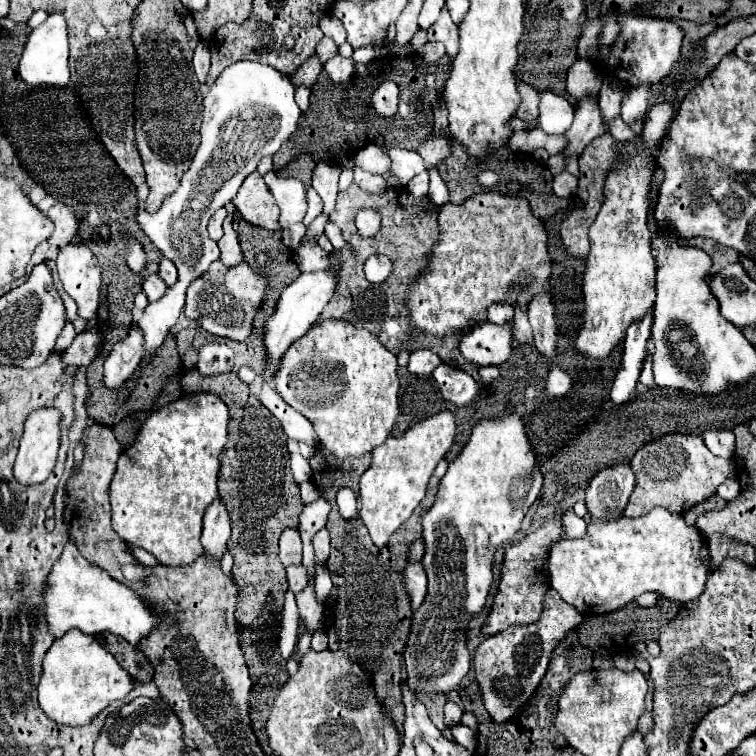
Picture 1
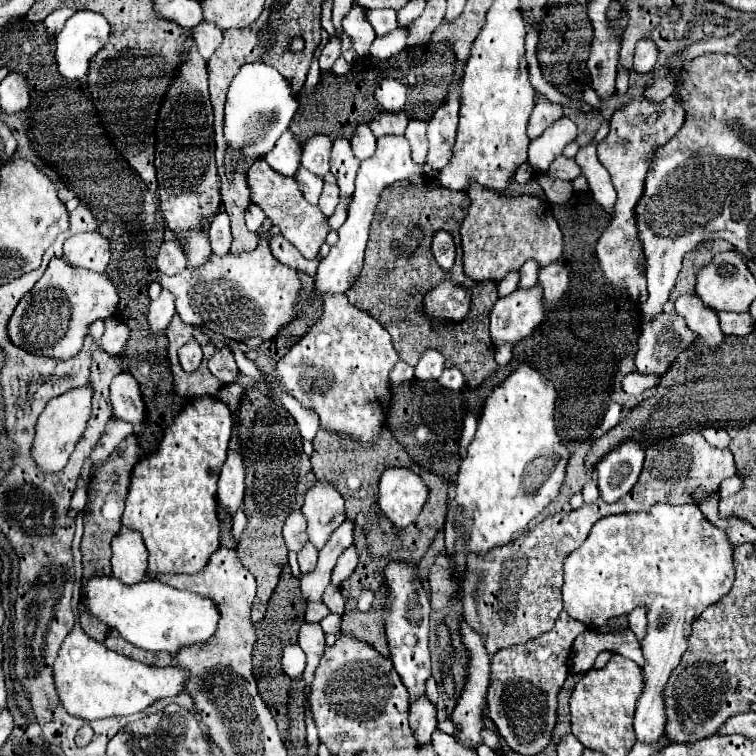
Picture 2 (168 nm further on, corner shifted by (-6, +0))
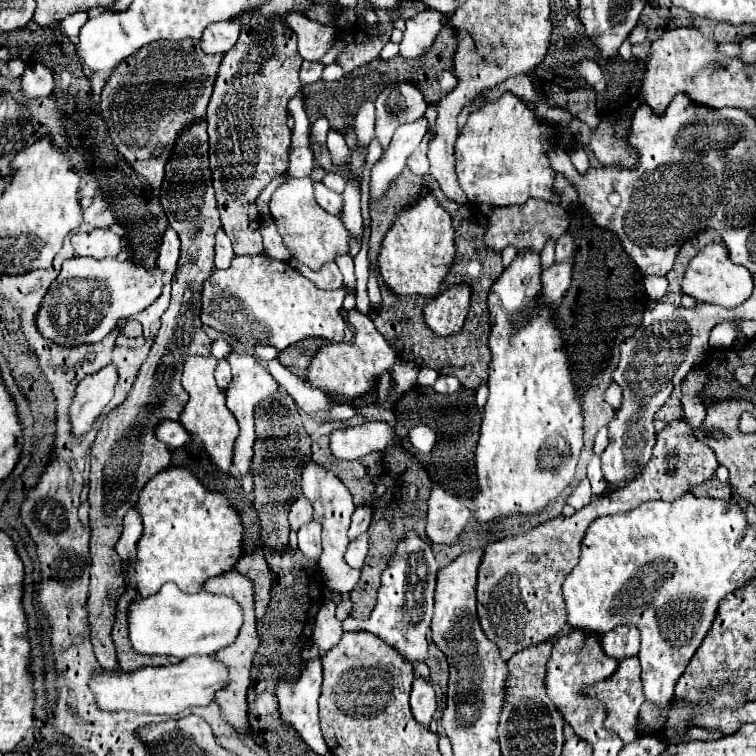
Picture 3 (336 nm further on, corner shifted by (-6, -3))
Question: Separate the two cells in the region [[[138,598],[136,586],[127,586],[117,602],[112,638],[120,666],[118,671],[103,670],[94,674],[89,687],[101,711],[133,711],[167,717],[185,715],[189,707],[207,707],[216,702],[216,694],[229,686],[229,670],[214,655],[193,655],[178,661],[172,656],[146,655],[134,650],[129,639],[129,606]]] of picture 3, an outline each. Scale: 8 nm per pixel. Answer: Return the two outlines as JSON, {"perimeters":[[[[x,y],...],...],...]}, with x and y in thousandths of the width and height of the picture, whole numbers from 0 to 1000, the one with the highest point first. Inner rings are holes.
{"perimeters":[[[[168,775],[165,784],[155,796],[155,811],[151,817],[148,844],[155,861],[159,886],[176,889],[189,882],[221,881],[233,878],[235,872],[220,866],[193,866],[177,860],[171,845],[169,812],[171,802],[183,791],[180,775]]],[[[255,866],[233,878],[189,882],[176,889],[136,886],[124,892],[118,909],[134,940],[238,948],[250,935],[274,935],[286,929],[288,914],[303,907],[302,890],[300,881],[283,866]]]]}

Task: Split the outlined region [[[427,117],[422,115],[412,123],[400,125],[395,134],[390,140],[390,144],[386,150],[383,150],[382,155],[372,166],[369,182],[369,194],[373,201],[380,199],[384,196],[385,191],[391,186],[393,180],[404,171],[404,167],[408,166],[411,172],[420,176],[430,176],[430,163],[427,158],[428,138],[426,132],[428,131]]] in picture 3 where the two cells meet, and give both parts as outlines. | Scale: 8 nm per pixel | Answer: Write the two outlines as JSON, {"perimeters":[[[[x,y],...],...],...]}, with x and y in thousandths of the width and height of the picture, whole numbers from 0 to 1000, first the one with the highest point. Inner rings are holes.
{"perimeters":[[[[558,152],[545,163],[529,165],[516,185],[516,190],[492,220],[488,257],[493,266],[508,259],[520,238],[534,226],[538,209],[552,197],[566,173],[565,155]]],[[[563,179],[552,197],[546,200],[546,204],[538,209],[538,220],[542,221],[544,228],[548,230],[569,233],[569,216],[565,209],[566,189],[569,189],[569,183]]]]}

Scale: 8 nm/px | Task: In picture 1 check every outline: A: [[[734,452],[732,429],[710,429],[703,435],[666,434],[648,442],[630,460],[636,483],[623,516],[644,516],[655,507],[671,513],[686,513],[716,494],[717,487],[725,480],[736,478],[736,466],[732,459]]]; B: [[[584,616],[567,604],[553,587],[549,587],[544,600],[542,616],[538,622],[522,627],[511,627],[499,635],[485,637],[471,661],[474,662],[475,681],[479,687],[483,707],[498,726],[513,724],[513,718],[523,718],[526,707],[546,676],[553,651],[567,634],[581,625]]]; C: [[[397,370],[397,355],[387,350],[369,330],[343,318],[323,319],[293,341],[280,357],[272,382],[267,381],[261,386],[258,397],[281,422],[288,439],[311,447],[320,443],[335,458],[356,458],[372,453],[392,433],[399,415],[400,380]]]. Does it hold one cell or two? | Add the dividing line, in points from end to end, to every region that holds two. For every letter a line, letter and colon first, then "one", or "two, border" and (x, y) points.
A: two, border (702, 435), (703, 443), (715, 455), (726, 456), (731, 459)
B: one
C: two, border (272, 381), (276, 391), (310, 423), (318, 442)

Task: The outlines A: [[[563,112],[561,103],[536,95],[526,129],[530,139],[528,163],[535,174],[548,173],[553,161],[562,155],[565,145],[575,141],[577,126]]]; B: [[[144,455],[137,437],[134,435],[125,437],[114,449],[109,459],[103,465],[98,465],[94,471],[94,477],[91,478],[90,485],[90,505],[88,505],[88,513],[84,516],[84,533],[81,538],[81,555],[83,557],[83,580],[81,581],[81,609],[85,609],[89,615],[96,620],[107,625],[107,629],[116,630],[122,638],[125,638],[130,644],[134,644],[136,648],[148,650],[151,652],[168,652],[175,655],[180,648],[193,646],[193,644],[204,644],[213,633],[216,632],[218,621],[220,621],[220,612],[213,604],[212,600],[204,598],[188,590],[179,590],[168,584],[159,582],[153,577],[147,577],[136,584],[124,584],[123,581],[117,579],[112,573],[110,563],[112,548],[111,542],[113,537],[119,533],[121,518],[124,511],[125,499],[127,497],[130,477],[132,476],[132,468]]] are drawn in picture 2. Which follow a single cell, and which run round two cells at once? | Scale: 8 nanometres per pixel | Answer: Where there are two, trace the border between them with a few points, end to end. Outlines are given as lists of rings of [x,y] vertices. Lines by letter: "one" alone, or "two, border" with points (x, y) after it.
A: two, border (564, 115), (549, 125), (538, 136), (530, 140)
B: two, border (111, 574), (90, 575), (83, 579)

